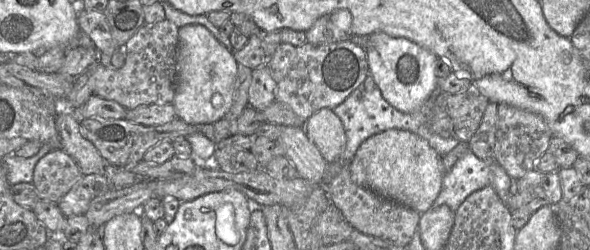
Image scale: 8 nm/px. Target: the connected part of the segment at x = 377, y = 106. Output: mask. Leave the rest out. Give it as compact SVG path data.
M439 80L437 87L425 101L423 106L413 113L403 113L395 109L383 98L382 93L377 86L375 86L372 91L366 91L362 83L342 103L333 109L334 113L342 121L347 139L346 148L339 157L338 162L340 162L340 164L349 164L360 145L367 138L389 129L402 129L419 135L423 139L427 140L429 145L441 156L445 156L452 151L459 144L457 139L443 138L433 133L427 127L429 114L433 109L436 98L442 93L442 89L440 87L441 81L442 80Z

